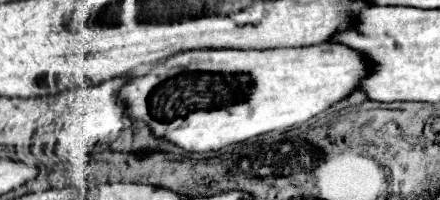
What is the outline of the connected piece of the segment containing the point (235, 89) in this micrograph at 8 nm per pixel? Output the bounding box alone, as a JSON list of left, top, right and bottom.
[120,43,372,151]

